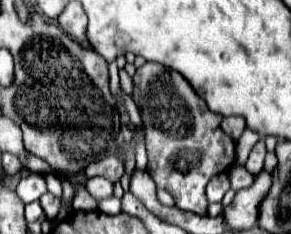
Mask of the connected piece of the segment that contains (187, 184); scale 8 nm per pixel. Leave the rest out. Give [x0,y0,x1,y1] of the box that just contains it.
[133,62,235,214]

